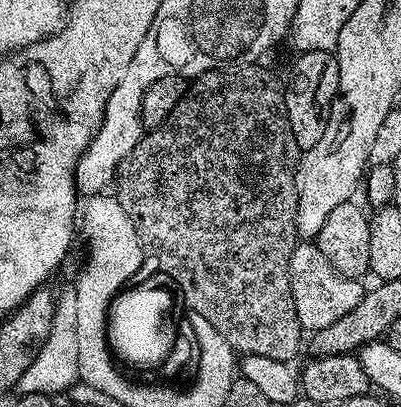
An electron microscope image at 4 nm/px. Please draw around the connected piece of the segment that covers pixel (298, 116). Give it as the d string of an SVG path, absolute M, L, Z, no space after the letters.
M304 50L291 66L291 79L285 82L285 104L289 116L289 128L297 140L300 151L313 148L325 132L329 112L339 93L339 65L330 50Z

